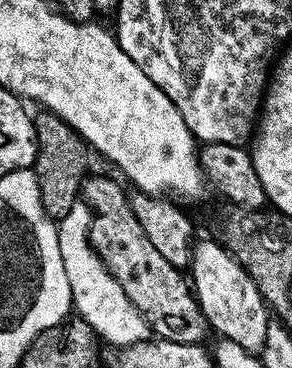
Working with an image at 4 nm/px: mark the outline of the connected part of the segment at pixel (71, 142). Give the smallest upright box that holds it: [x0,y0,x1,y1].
[32,110,90,222]

